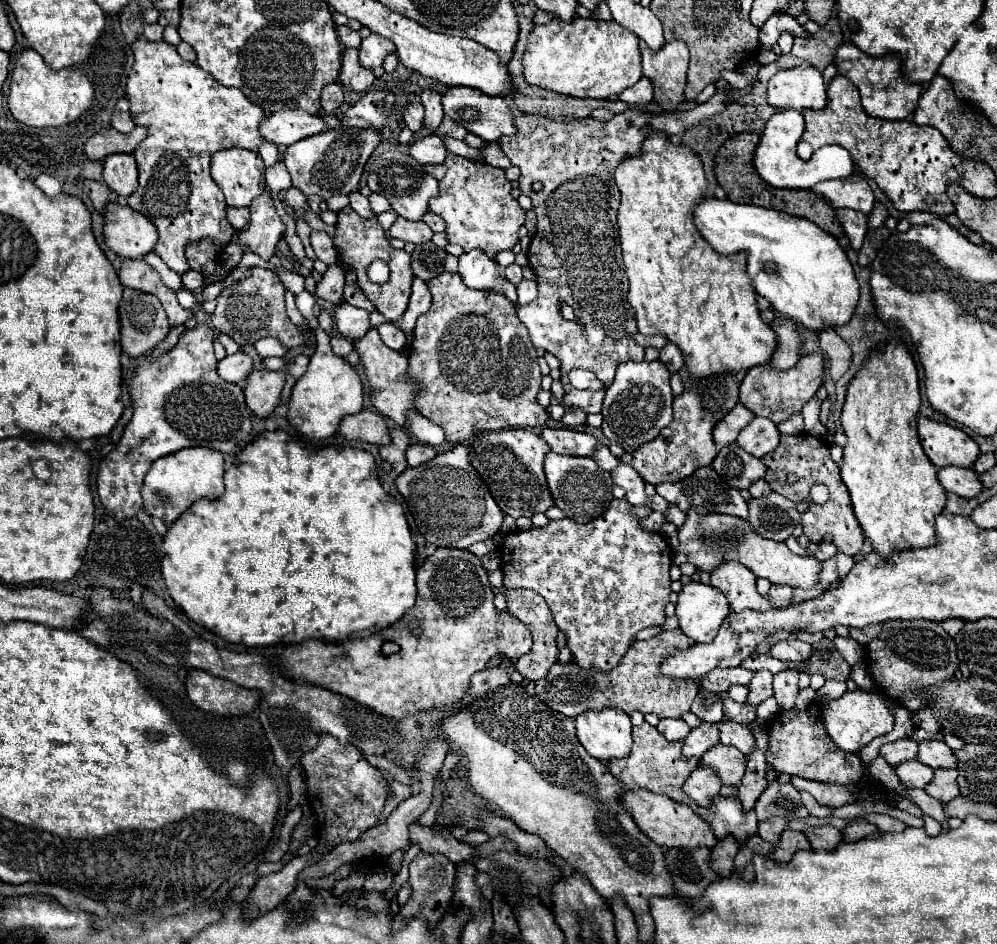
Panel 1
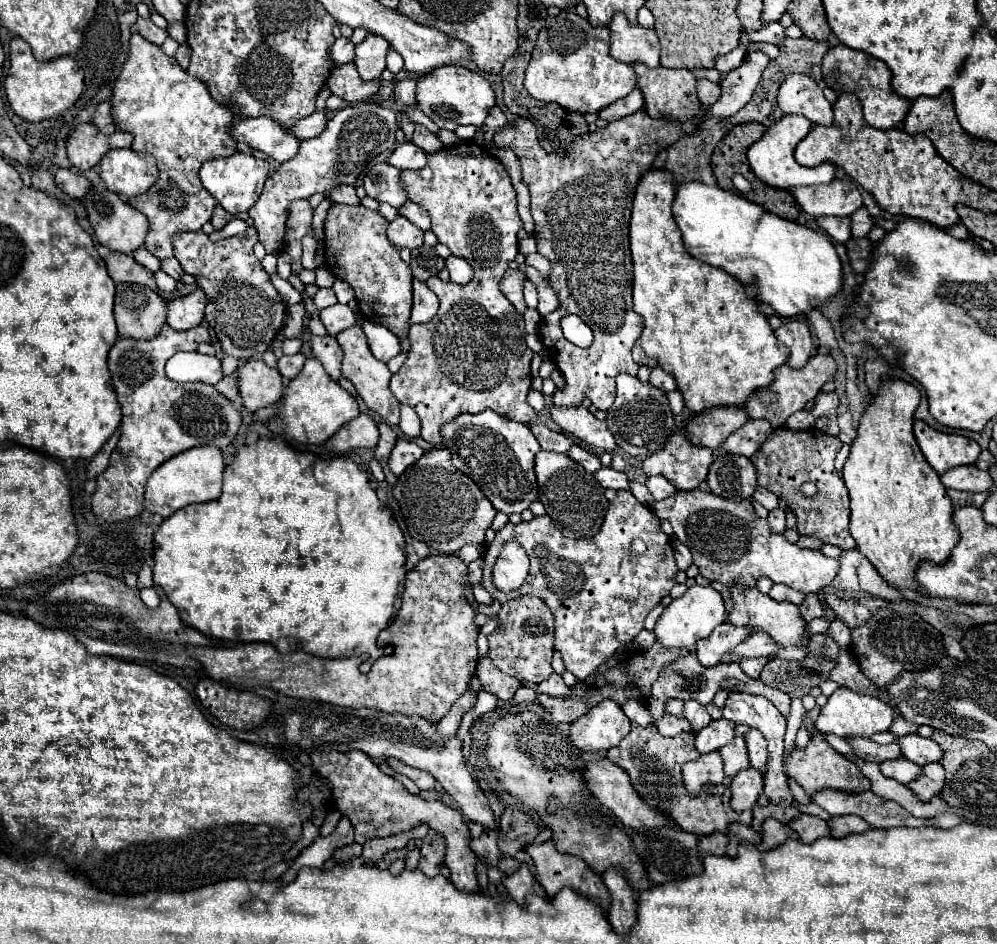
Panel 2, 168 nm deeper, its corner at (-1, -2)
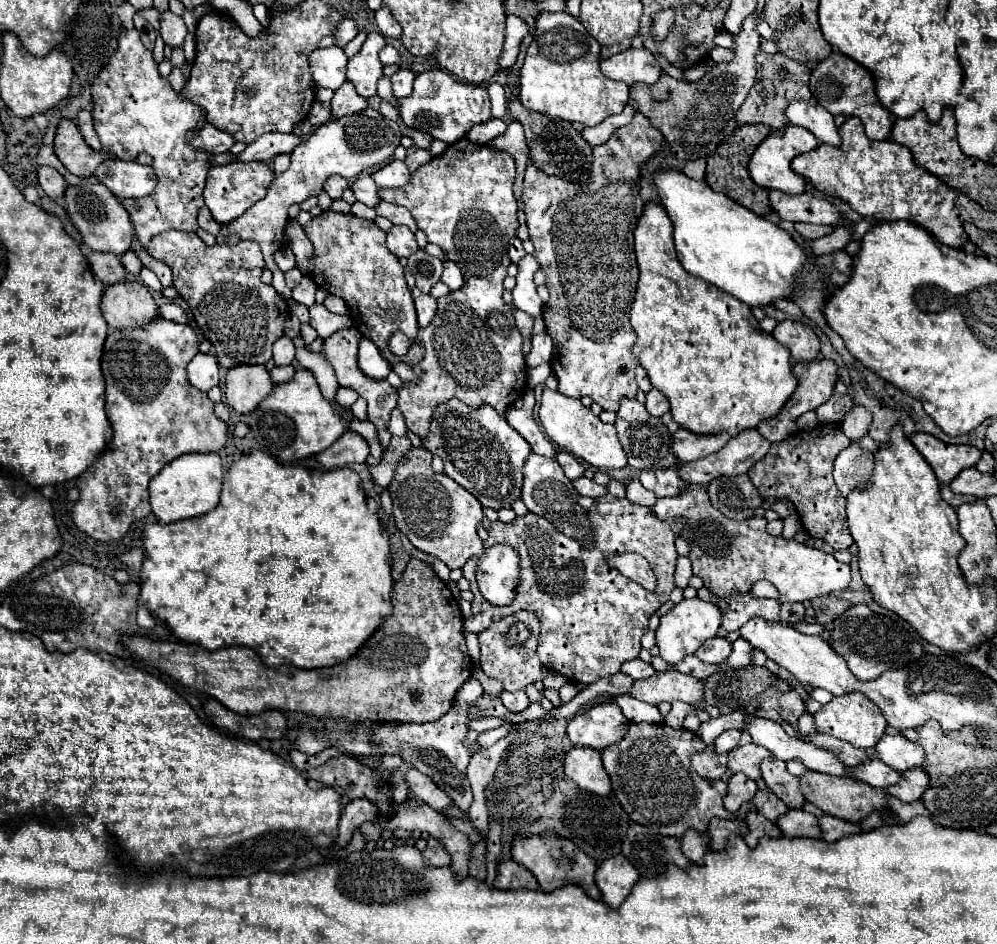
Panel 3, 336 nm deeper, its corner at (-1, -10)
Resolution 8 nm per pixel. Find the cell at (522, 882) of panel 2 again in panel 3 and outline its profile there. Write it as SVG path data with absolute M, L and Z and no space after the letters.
M507 859L507 861L499 861L497 865L497 877L493 883L497 889L533 889L537 887L535 877L531 875L531 871L527 871L523 865Z

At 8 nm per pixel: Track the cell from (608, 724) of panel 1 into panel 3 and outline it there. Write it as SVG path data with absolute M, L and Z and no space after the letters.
M615 701L597 703L579 711L567 725L567 735L575 747L605 749L625 737L629 721Z

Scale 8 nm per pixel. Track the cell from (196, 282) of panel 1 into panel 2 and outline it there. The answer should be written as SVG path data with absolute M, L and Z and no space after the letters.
M173 257L173 259L167 259L167 261L161 261L161 269L163 269L167 275L171 275L173 279L177 279L177 281L185 275L181 263L179 263L175 257Z

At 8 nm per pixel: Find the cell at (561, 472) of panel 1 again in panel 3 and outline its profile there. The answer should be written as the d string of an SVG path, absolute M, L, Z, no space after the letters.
M535 453L525 459L521 501L527 505L529 511L535 511L535 515L543 515L559 531L565 531L565 535L573 535L573 539L589 539L587 511L577 503L577 491L573 491L573 483L565 477L555 459L541 457Z

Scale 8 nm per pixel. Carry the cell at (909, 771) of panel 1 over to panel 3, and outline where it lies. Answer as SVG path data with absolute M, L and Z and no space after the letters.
M877 757L867 759L865 763L861 763L857 767L849 767L849 775L853 779L861 779L863 783L867 783L871 787L881 787L881 789L885 789L901 779L901 773L893 771L891 767L881 763Z

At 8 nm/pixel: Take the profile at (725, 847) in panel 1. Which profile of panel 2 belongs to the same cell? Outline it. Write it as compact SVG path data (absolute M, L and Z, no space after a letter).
M713 833L707 837L699 837L699 843L701 843L699 851L705 855L725 855L729 837L723 833Z

